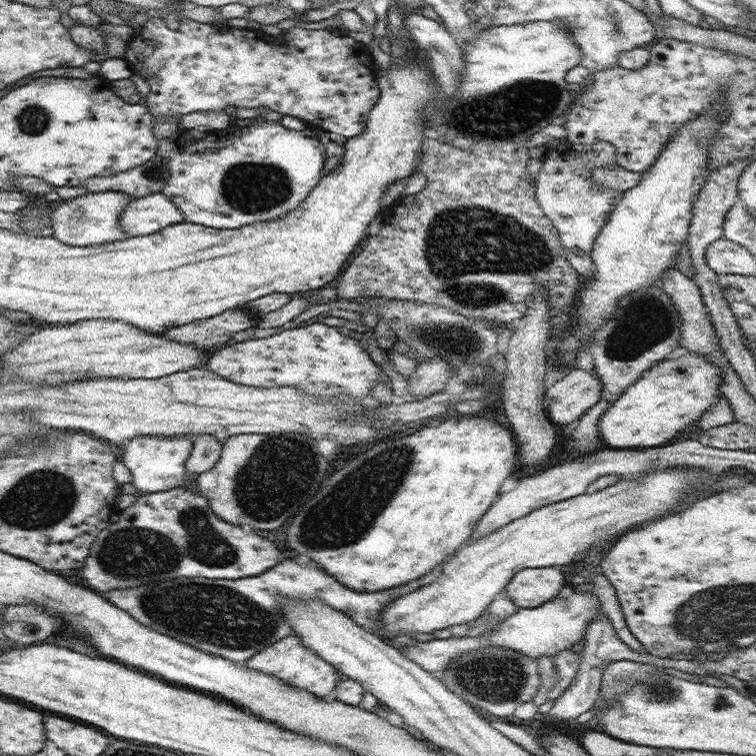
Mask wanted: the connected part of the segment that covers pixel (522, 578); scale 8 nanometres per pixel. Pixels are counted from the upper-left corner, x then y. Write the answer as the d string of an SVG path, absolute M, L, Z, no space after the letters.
M554 567L523 568L510 579L506 592L521 608L537 608L552 600L565 586L564 575Z

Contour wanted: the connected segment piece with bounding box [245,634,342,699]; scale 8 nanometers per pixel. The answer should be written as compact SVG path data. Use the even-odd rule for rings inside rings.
M294 634L259 650L246 661L245 666L256 672L276 676L278 680L282 680L290 686L298 686L298 688L314 694L316 698L323 699L336 688L336 683L342 678L341 673L332 664L328 664L326 660L320 658L314 650L306 648L300 642L300 638Z

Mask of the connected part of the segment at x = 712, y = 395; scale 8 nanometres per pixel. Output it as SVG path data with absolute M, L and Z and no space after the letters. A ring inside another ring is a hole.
M686 352L686 354L678 356L676 360L664 359L659 361L606 409L598 424L599 436L610 449L640 450L664 445L688 424L698 422L699 417L706 409L718 401L720 383L722 383L720 368L714 362L706 360L704 356L696 356L692 352Z

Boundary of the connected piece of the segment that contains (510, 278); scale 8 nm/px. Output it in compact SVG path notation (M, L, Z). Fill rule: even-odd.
M428 128L422 132L422 154L418 158L417 172L422 172L427 178L426 186L423 190L415 195L401 196L396 200L390 208L384 213L382 225L378 235L367 236L364 248L358 252L357 256L352 258L352 262L348 264L346 271L338 277L337 281L337 297L340 299L360 300L362 296L371 296L373 298L390 298L398 300L414 300L424 304L434 304L434 306L444 306L465 315L474 320L484 320L485 322L494 323L496 325L509 325L512 320L524 318L534 294L538 290L544 288L546 292L546 300L550 304L550 317L556 314L566 314L568 321L566 324L576 326L578 320L576 318L576 298L579 294L580 276L579 272L572 267L566 255L565 248L562 246L558 229L543 214L542 207L538 204L535 194L535 179L526 171L528 164L528 148L525 143L505 142L500 146L488 146L480 149L460 149L457 146L444 143L444 140L438 140L436 130Z

